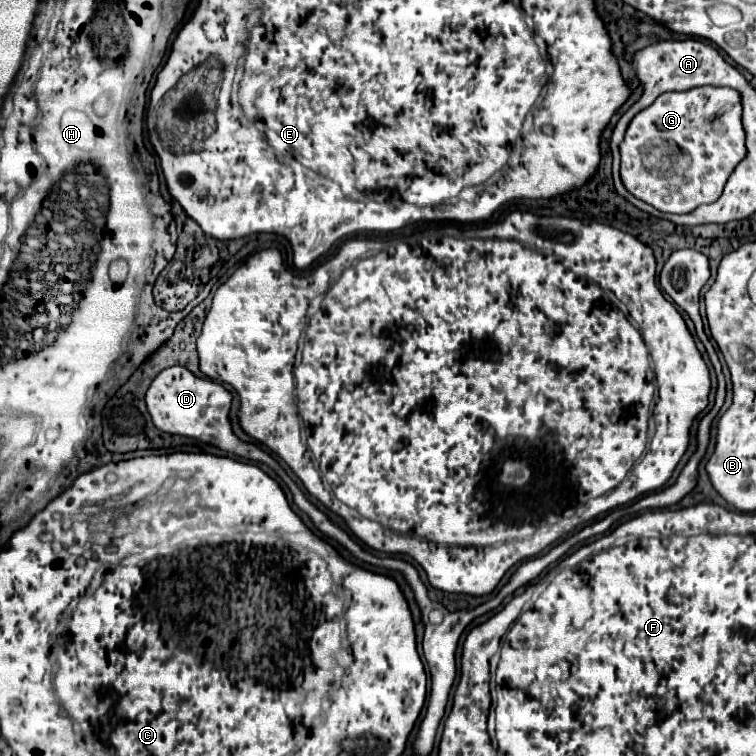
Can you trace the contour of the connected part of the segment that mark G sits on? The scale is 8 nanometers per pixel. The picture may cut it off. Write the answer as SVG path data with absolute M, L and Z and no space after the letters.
M701 86L685 92L665 92L653 106L639 112L627 132L621 148L621 180L625 188L639 200L661 212L687 214L701 204L715 202L735 166L747 156L745 128L741 120L741 94L733 88Z

